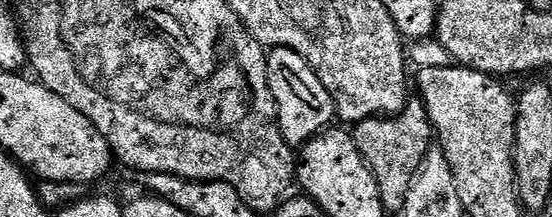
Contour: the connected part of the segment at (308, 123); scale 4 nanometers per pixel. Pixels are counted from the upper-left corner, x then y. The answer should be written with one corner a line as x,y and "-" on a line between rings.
278,46
268,51
267,57
269,87
277,105
277,127
290,146
300,148
321,131
328,130
334,125
337,105
333,102
331,92
323,88
323,80
319,80
311,64
307,64
307,60
299,56
299,52

